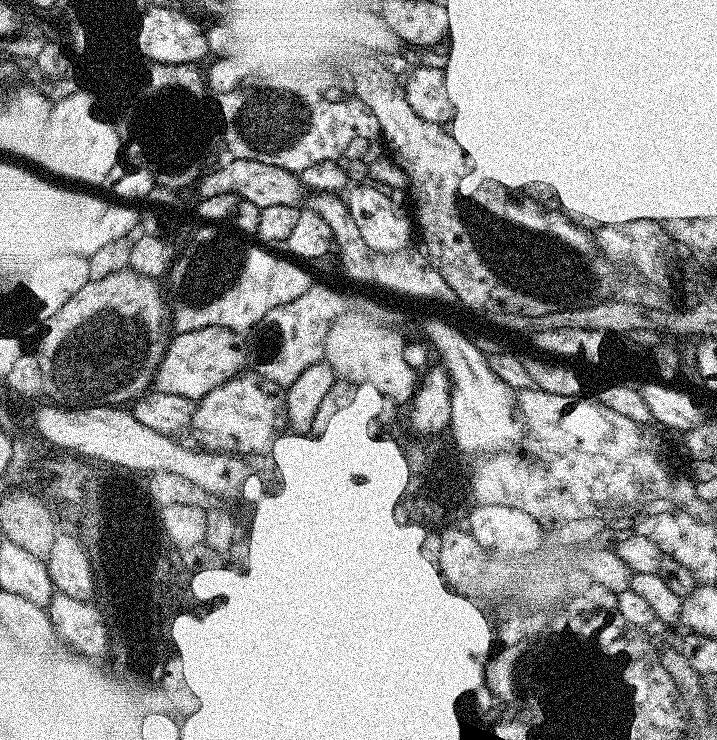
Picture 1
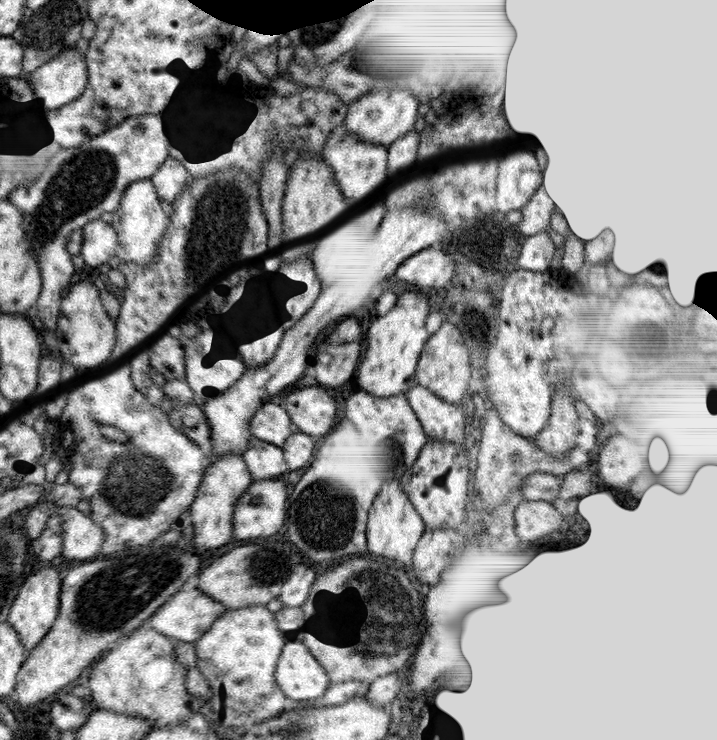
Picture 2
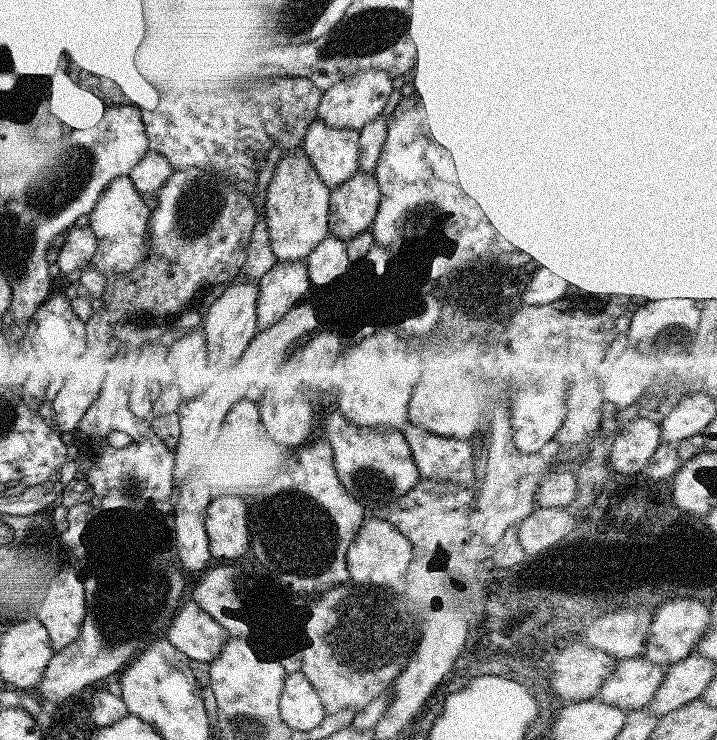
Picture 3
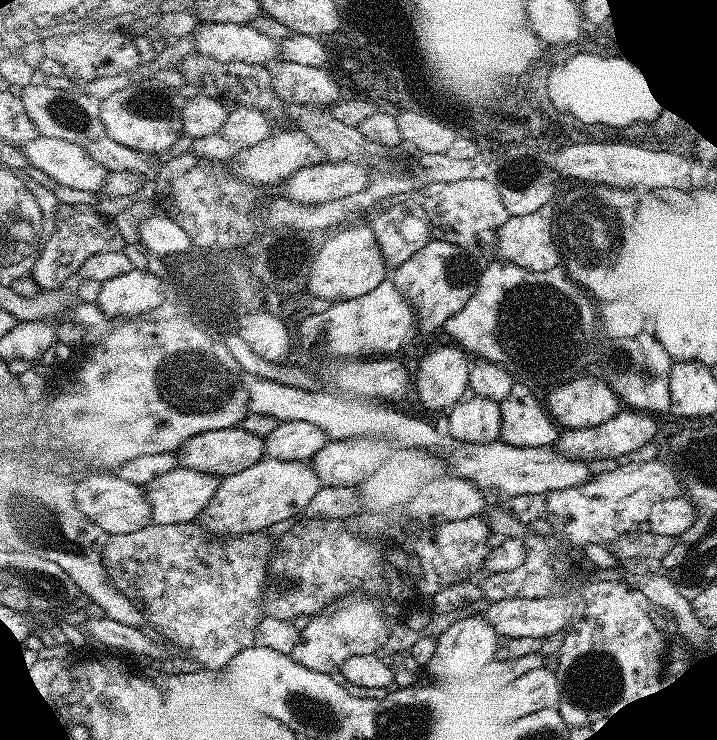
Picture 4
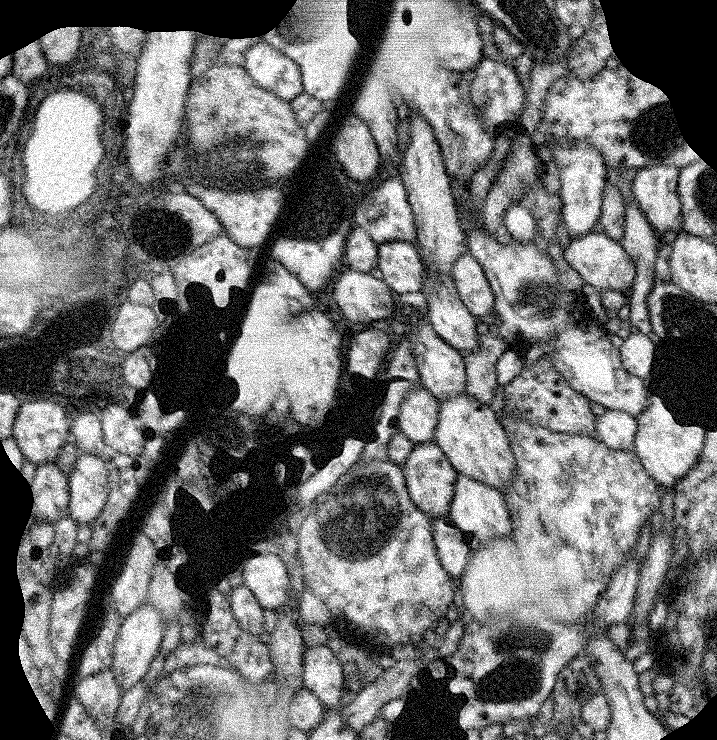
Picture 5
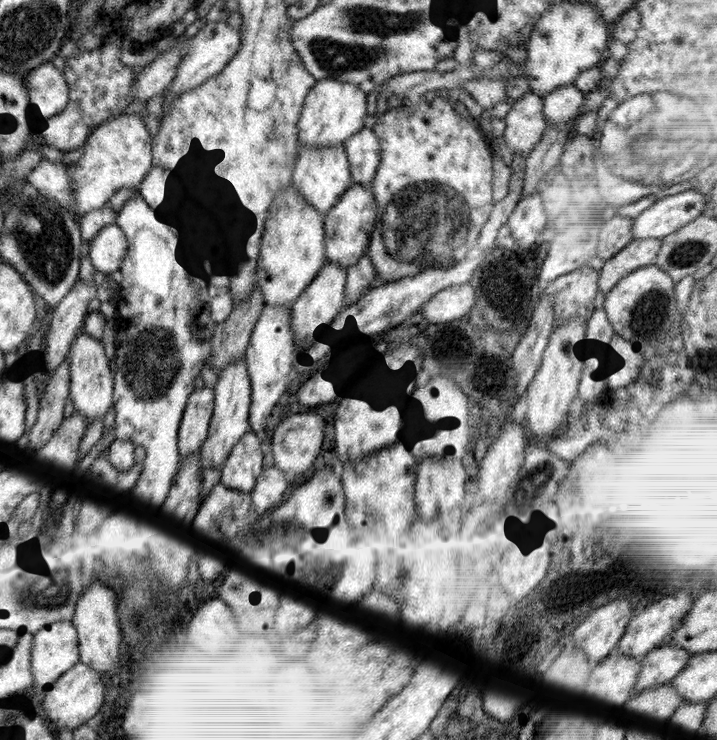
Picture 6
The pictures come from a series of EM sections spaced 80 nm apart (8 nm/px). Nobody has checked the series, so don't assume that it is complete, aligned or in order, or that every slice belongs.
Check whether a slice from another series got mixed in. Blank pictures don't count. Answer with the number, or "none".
none

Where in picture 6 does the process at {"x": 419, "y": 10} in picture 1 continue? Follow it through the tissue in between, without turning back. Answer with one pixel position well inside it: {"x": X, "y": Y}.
{"x": 3, "y": 420}

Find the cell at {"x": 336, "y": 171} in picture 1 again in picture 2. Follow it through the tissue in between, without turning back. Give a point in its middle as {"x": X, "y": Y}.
{"x": 190, "y": 422}

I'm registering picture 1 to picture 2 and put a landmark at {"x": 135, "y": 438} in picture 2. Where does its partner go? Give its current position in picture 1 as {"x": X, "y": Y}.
{"x": 309, "y": 123}

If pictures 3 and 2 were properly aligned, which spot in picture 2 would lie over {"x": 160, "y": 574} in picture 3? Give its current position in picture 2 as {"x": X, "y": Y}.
{"x": 158, "y": 570}

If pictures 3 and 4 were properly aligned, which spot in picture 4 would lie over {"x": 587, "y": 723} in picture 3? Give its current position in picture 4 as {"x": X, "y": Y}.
{"x": 561, "y": 21}

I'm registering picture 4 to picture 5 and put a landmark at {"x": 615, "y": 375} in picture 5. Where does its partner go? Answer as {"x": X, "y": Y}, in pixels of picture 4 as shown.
{"x": 342, "y": 640}

